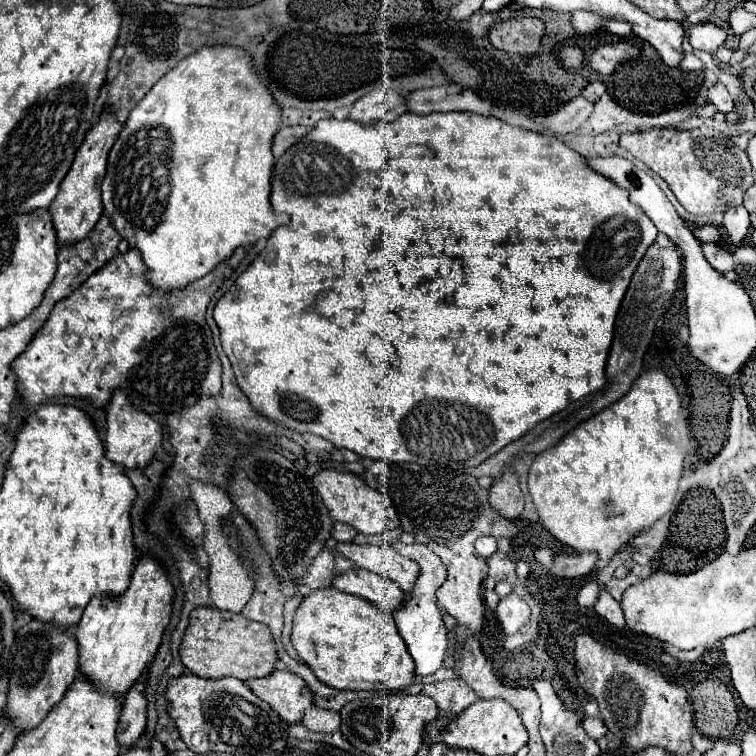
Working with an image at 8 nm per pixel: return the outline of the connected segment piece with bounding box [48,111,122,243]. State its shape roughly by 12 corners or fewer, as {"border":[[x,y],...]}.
{"border":[[102,111],[48,211],[60,243],[102,215],[100,183],[122,123]]}

